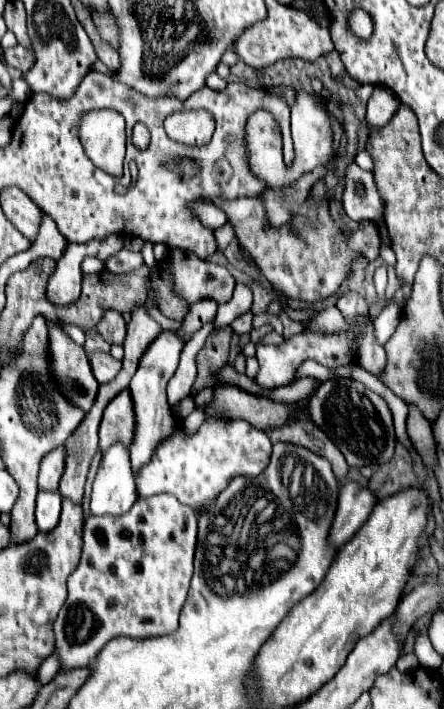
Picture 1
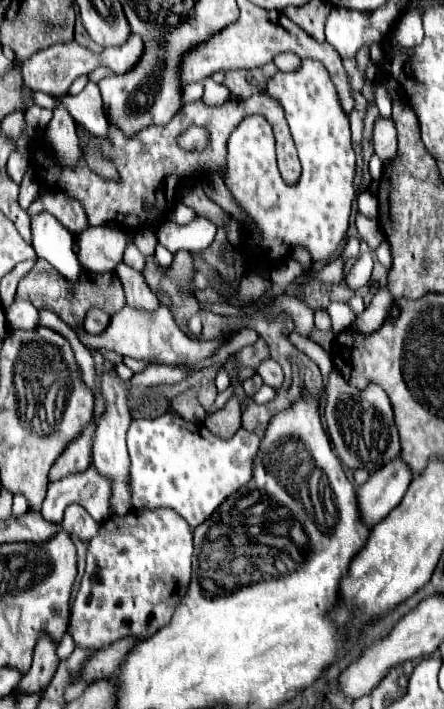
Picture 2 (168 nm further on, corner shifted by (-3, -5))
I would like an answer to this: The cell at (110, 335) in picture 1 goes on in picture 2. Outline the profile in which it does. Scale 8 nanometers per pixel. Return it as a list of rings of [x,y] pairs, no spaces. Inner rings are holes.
[[[92,308],[86,314],[86,322],[84,322],[84,330],[88,334],[102,334],[106,330],[106,324],[110,324],[110,314],[106,314],[104,310]]]

